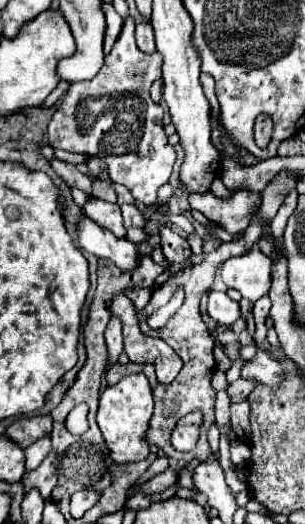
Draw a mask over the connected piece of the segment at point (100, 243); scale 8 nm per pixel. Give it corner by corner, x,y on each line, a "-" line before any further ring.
87,215
77,221
77,239
81,249
95,257
111,259
123,271
131,271
133,267
137,267
139,255
135,245
127,239
117,239
111,231
97,225

